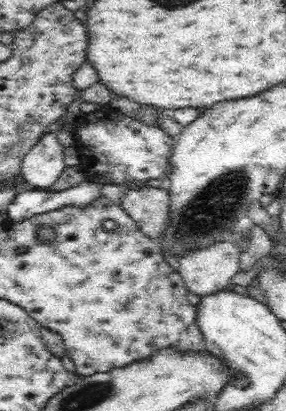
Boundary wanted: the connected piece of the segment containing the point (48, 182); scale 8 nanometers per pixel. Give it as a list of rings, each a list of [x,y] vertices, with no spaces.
[[[47,133],[23,157],[22,173],[29,188],[47,189],[59,179],[65,169],[65,147],[59,143],[57,133]]]

